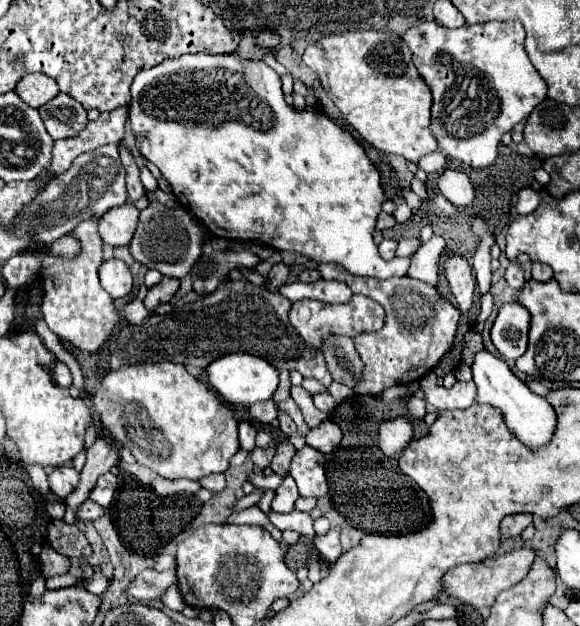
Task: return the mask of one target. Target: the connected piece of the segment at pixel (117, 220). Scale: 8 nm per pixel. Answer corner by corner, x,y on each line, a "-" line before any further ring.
124,203
102,215
98,223
98,231
102,241
112,247
128,245
128,241
134,235
136,223
138,223
138,209
132,203

